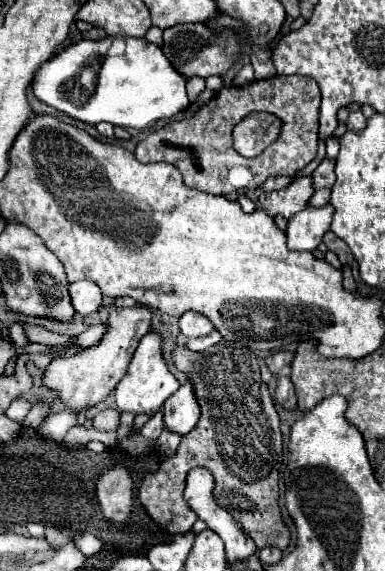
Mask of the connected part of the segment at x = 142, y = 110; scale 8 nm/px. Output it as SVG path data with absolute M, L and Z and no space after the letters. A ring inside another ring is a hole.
M107 36L103 40L91 42L81 40L71 44L51 60L47 60L35 74L33 90L39 100L45 104L69 114L75 120L87 124L111 122L123 128L145 128L157 120L171 120L175 114L189 106L187 98L187 78L181 76L173 64L165 58L161 46L147 42L145 38L123 38L123 36Z

